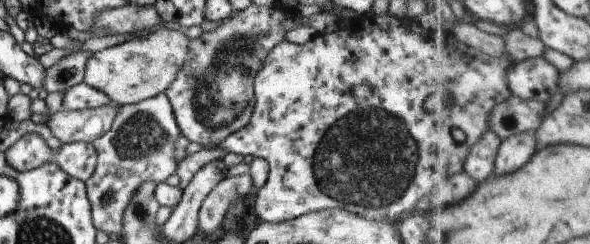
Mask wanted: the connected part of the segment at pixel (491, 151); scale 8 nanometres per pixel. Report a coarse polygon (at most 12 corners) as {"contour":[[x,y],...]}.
{"contour":[[489,131],[476,144],[465,172],[488,180],[504,140]]}

